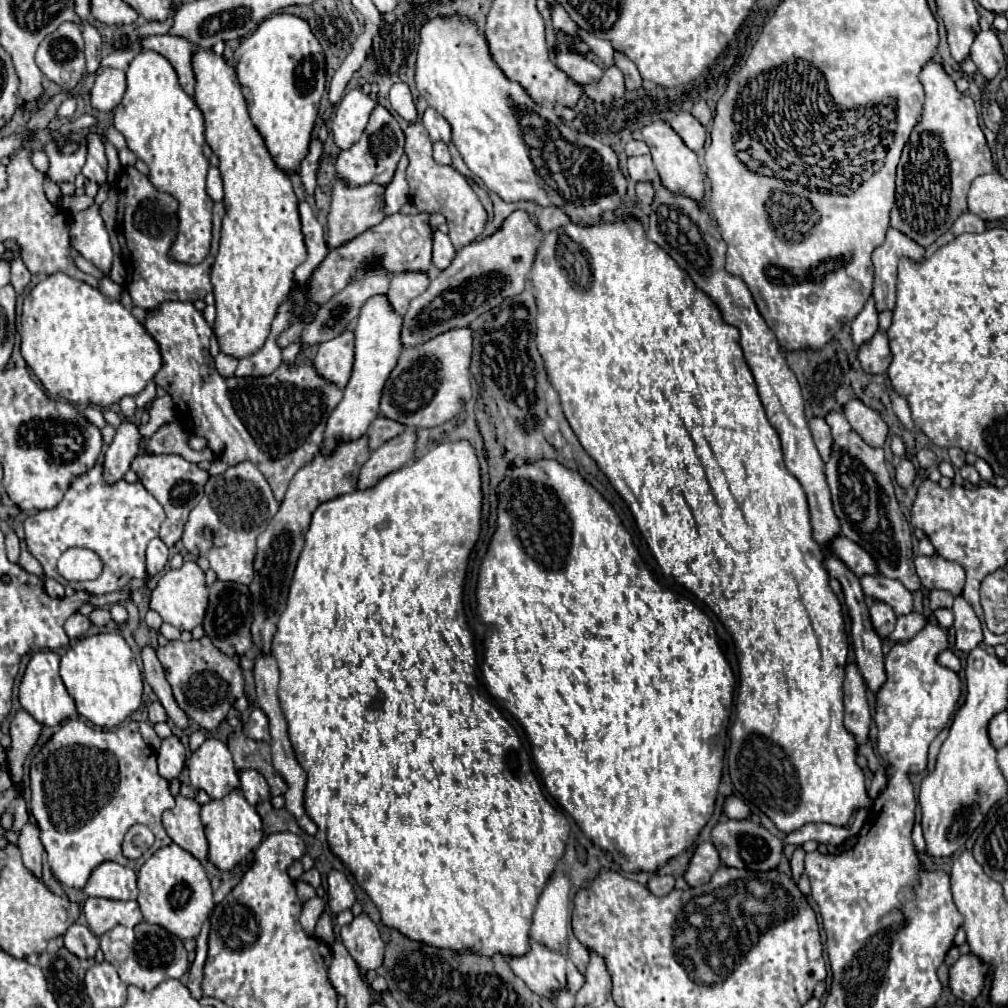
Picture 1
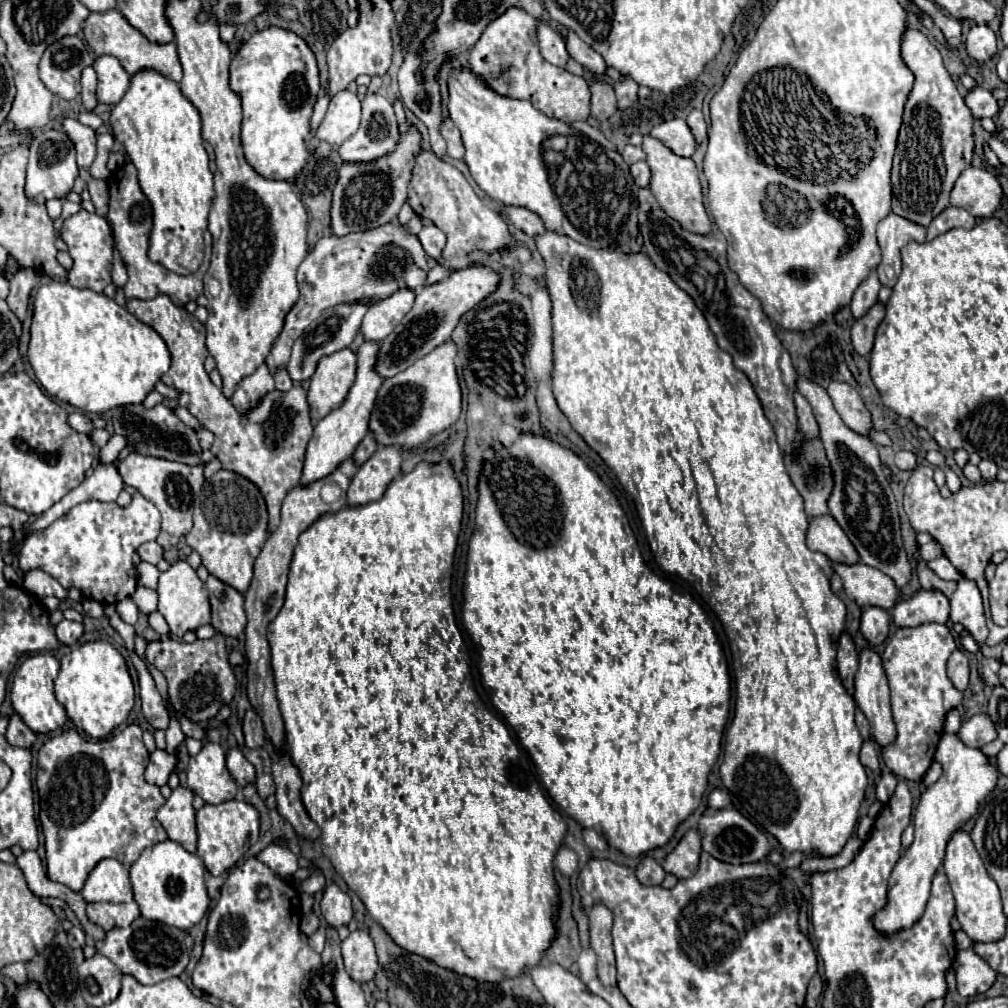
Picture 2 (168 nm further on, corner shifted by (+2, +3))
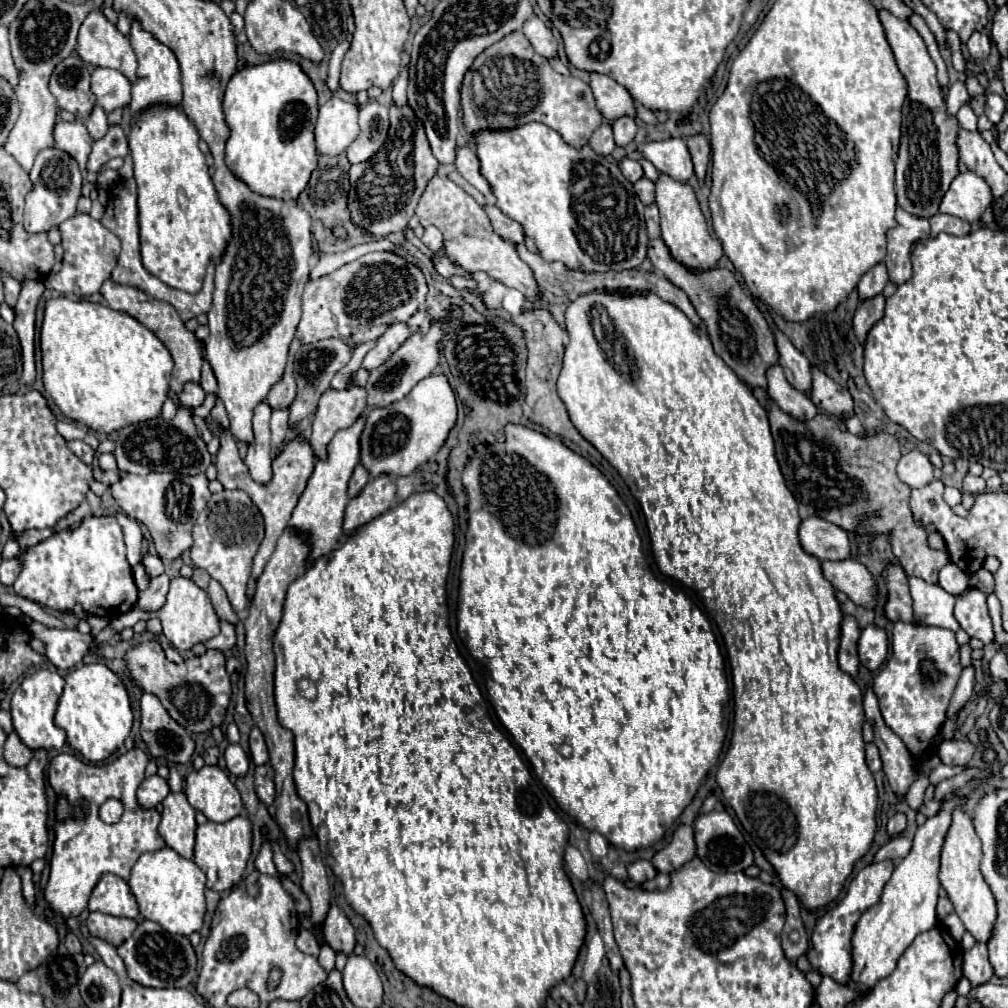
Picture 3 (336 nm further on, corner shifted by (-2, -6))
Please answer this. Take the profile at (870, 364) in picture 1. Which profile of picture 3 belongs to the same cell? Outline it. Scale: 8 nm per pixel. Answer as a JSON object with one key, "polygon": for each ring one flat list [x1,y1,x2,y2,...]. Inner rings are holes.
{"polygon":[[878,294,878,296,870,298,870,300,864,300,858,306,858,310,854,314,854,334,856,334,856,338,858,338,860,344,866,342,866,336,868,336,870,328,878,320,882,320,882,316,884,316,884,302,886,302,884,296]]}

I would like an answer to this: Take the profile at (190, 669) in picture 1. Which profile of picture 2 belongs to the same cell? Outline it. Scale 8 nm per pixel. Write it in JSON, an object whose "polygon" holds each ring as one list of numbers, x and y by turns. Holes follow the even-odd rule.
{"polygon":[[216,635,206,641,184,643,178,639,162,639,146,645,146,661,154,665,168,681,168,695,174,709,194,723,204,723,216,717,218,709,232,701,236,689,236,677,228,663,228,651,224,635]]}

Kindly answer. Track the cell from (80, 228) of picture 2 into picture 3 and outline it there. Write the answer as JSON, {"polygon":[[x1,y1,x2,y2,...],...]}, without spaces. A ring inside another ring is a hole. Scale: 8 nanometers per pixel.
{"polygon":[[76,214,64,220,60,226,62,246,64,246,64,260,62,270,50,274,46,288,58,290,60,294,74,294,74,296,90,296,102,288,102,284,110,278,118,254,120,254,120,240,108,228,104,228,98,220,90,218,88,214]]}

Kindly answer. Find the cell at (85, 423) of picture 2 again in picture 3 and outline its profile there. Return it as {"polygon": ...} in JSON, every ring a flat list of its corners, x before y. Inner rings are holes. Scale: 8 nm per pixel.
{"polygon":[[58,422,58,432,66,440,84,440,86,436,86,430,82,426,76,426,74,422]]}

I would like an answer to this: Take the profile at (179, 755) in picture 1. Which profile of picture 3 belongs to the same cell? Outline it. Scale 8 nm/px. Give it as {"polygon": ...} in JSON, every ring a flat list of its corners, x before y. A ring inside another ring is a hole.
{"polygon":[[154,774,150,778,146,778,140,788,138,788,138,802,142,804,142,808,156,808,166,796,168,796,170,788,168,788,168,780]]}

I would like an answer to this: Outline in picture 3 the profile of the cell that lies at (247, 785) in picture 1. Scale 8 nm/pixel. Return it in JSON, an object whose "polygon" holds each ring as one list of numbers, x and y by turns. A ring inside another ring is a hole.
{"polygon":[[230,744,230,746,226,748,224,760,226,760,226,766,228,766,230,774,234,774,234,776,246,776,246,774,248,774,250,760,248,760,246,752,244,752,238,744]]}

